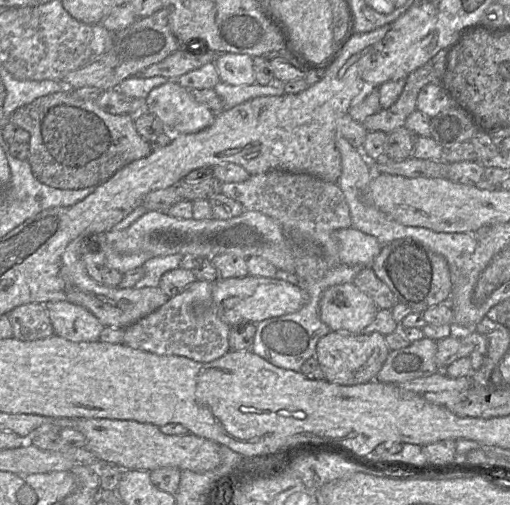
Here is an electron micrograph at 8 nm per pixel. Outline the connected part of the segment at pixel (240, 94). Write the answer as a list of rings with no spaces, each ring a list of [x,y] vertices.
[[[219,81],[213,88],[223,99],[224,110],[231,109],[238,104],[251,100],[259,96],[281,96],[285,94],[281,84],[272,83],[260,85],[229,85]]]

